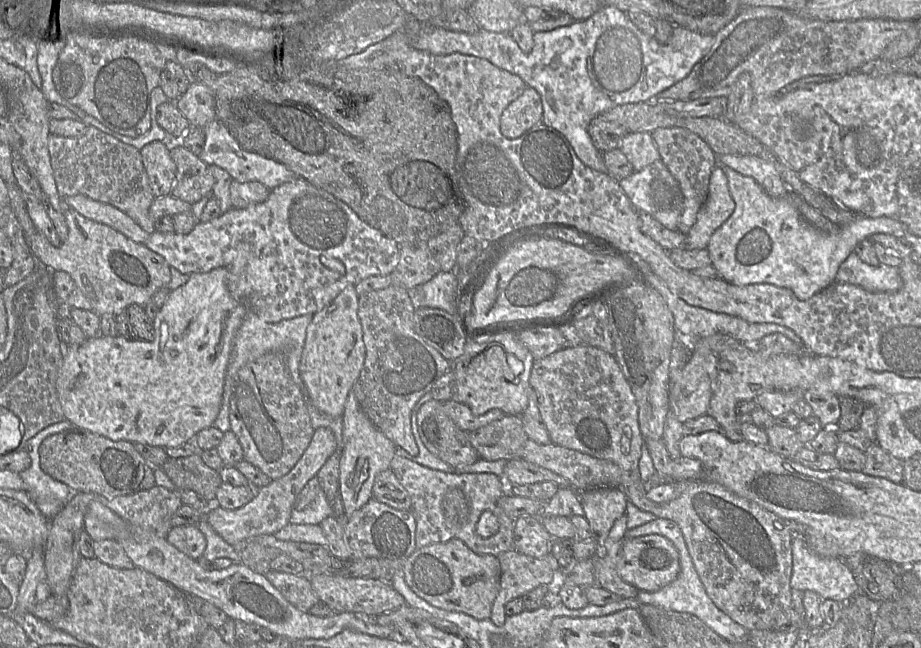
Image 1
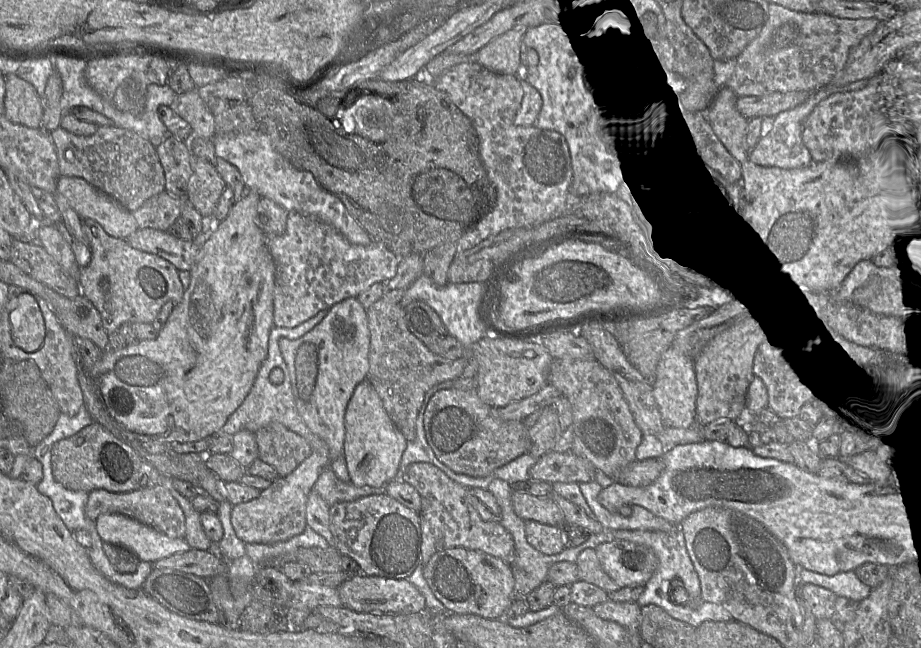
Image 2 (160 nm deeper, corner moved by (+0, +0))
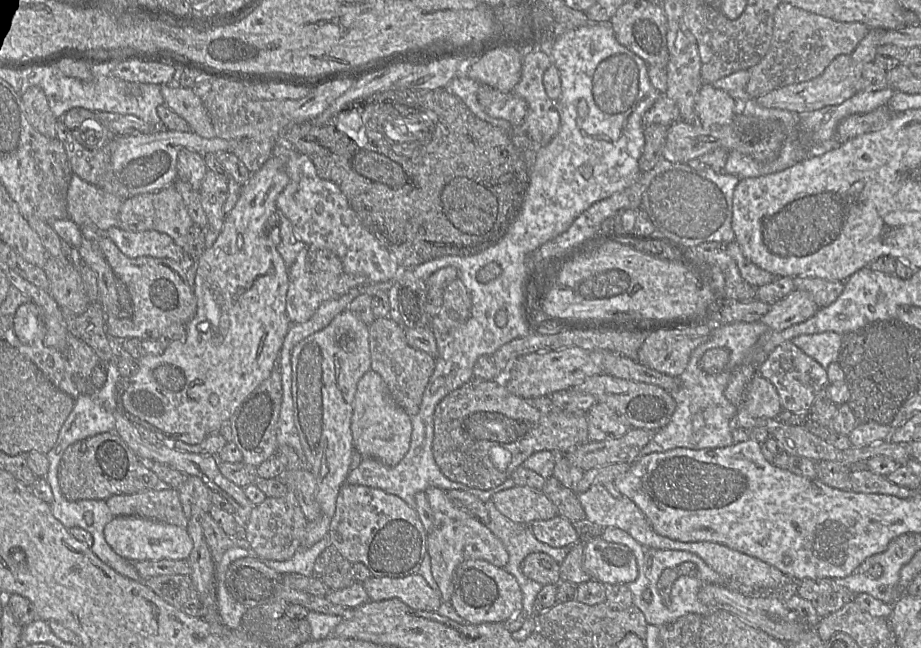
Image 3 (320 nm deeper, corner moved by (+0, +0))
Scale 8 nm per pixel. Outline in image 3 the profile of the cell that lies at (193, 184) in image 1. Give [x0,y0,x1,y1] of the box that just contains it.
[198,169,228,232]

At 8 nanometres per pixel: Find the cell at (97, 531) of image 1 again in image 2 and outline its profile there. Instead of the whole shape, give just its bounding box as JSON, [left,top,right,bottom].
[95,513,191,563]

